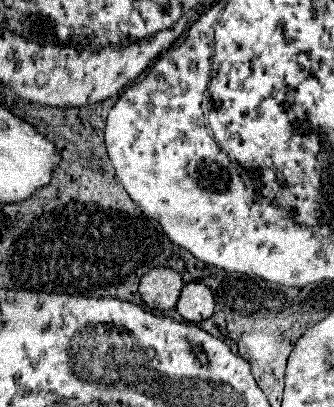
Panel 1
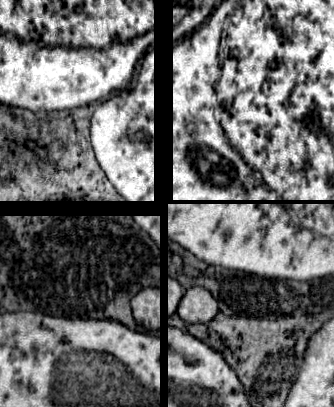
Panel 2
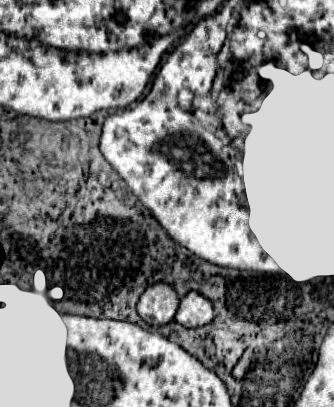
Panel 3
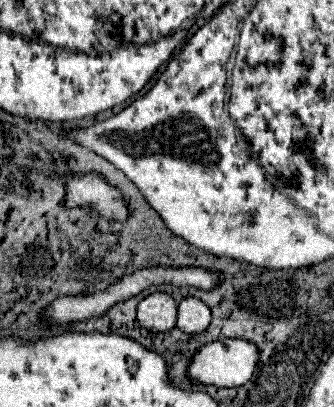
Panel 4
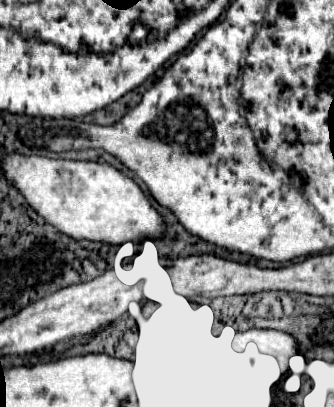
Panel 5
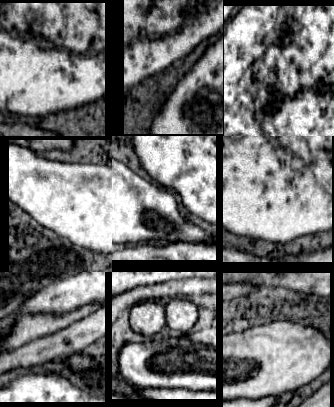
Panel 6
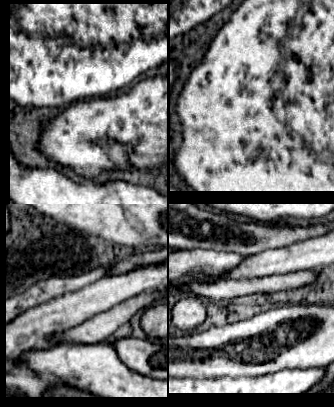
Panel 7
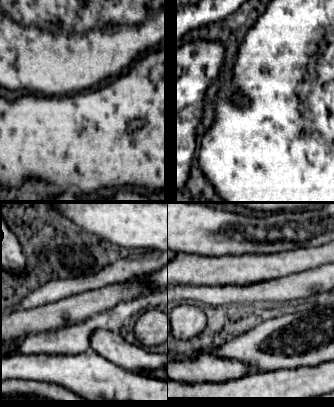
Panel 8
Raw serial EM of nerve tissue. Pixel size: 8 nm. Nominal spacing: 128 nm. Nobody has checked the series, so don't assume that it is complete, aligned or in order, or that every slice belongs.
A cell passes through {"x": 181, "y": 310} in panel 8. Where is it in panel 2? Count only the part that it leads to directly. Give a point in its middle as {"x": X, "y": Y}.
{"x": 198, "y": 306}

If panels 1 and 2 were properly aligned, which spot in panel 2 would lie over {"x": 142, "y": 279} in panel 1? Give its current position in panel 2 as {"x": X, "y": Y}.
{"x": 134, "y": 291}

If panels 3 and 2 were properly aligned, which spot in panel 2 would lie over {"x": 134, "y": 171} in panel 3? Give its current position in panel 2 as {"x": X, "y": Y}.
{"x": 121, "y": 168}

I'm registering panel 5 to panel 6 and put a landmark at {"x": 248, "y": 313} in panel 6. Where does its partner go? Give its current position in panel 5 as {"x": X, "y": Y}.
{"x": 252, "y": 312}

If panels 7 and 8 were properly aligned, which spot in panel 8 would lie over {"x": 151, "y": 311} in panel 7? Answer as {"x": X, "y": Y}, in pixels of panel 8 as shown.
{"x": 147, "y": 313}

